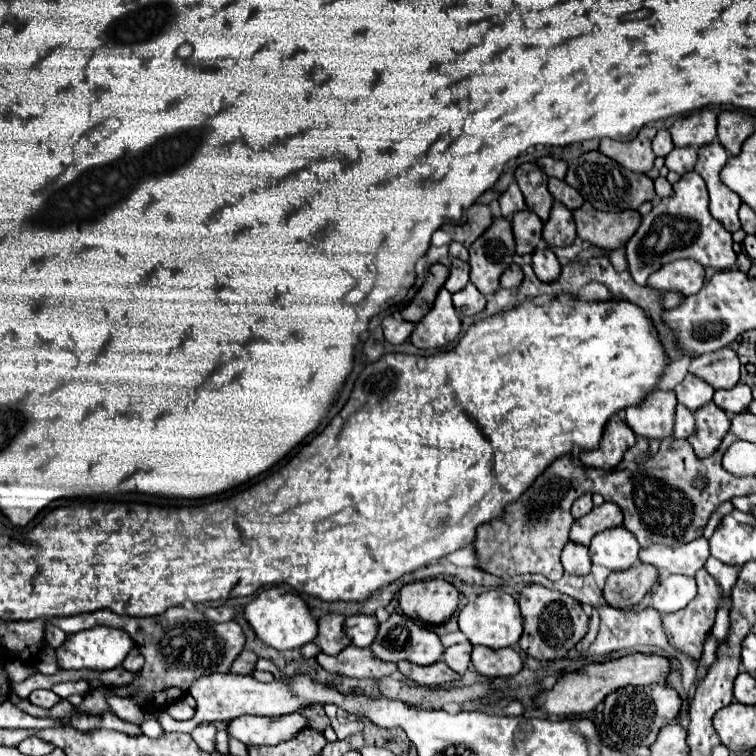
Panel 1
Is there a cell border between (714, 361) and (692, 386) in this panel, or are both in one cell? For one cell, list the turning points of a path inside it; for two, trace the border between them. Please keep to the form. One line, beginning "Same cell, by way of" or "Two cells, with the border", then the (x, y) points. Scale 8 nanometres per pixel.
Two cells, with the border (689, 373), (698, 376), (707, 384), (710, 384), (716, 391)

